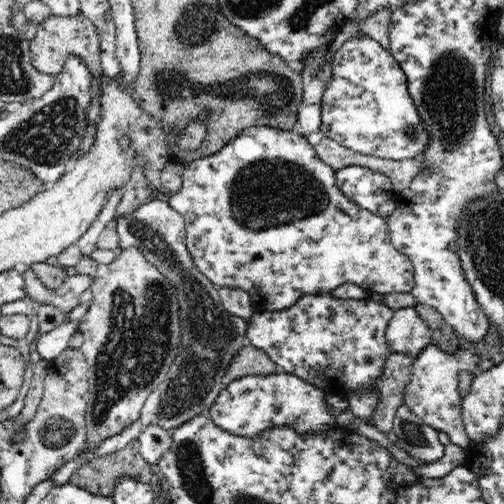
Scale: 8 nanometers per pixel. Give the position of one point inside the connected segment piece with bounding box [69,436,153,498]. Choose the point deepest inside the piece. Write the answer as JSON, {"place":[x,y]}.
{"place":[98,475]}

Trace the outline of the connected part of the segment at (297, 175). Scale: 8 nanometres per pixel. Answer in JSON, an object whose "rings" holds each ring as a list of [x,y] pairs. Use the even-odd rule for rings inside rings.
{"rings":[[[270,126],[248,127],[242,129],[232,140],[229,140],[218,152],[204,158],[198,158],[183,166],[183,181],[178,192],[169,196],[170,206],[178,211],[185,220],[186,246],[194,259],[194,264],[201,274],[220,287],[242,289],[248,291],[254,310],[282,311],[294,307],[304,295],[330,293],[333,289],[348,282],[366,289],[369,293],[380,295],[390,293],[410,293],[414,288],[414,272],[411,260],[391,243],[389,228],[384,217],[366,210],[350,200],[338,188],[335,170],[318,158],[315,148],[308,139],[295,130],[284,131]]]}

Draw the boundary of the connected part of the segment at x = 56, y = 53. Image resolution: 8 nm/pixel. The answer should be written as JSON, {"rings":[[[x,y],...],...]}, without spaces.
{"rings":[[[82,12],[78,16],[50,15],[38,24],[35,37],[29,41],[30,61],[43,74],[55,77],[62,72],[68,55],[78,55],[86,63],[92,77],[103,77],[100,62],[99,36],[95,24]]]}

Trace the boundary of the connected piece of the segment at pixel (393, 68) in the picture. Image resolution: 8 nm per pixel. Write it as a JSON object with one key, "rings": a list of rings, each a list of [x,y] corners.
{"rings":[[[358,33],[335,52],[332,69],[333,79],[322,96],[322,134],[366,156],[390,160],[421,157],[428,148],[428,134],[409,94],[406,74],[390,51],[366,33]]]}

